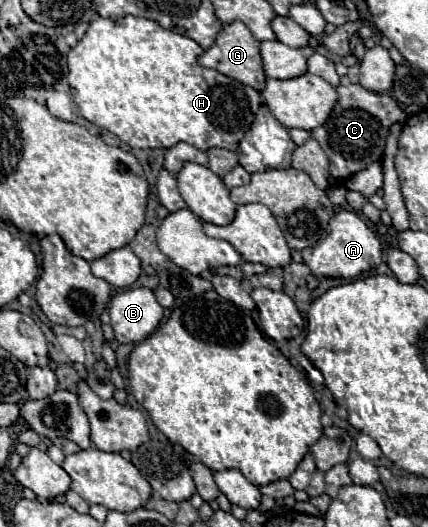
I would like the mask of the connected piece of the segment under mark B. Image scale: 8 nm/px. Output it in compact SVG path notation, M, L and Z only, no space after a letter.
M128 288L114 294L110 302L110 326L118 344L144 340L160 324L164 308L148 288Z

